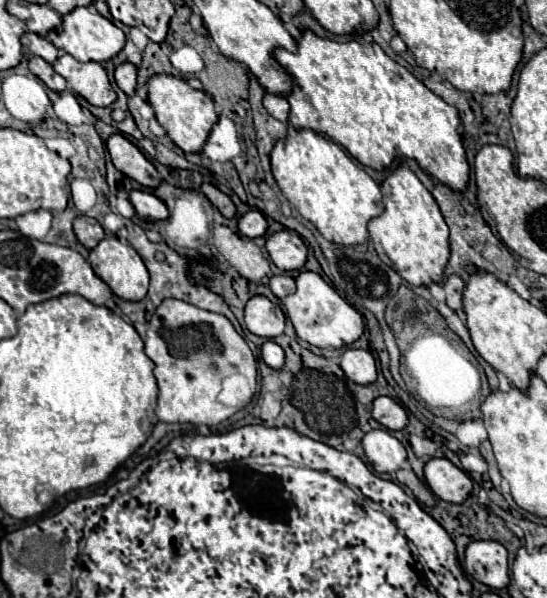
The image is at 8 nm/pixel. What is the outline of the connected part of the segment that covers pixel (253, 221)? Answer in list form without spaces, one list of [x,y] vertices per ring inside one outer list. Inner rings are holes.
[[[251,209],[249,213],[245,213],[241,219],[239,219],[239,231],[249,237],[249,239],[255,239],[255,237],[263,237],[265,231],[267,231],[267,221],[263,217],[261,211],[255,211]]]

